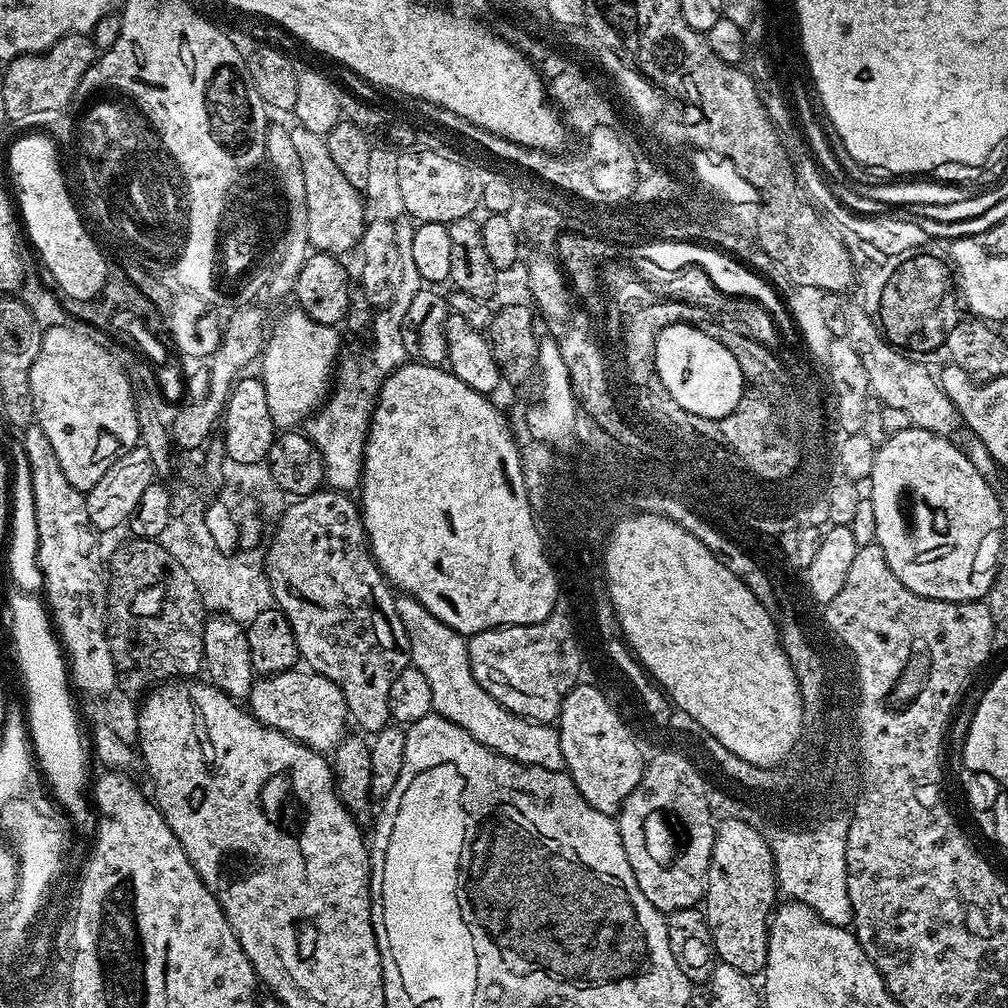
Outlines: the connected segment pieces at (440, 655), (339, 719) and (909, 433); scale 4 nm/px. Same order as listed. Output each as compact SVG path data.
M397 595L396 609L410 638L411 667L422 670L422 674L426 674L426 682L430 682L430 694L434 694L432 710L435 715L462 726L466 734L470 734L478 742L482 742L482 746L494 750L500 756L517 760L520 764L555 772L565 771L559 731L551 723L527 720L524 716L514 714L494 698L490 698L490 694L486 694L486 690L478 686L470 670L468 642L465 637L446 626L446 622L434 618L434 614L426 610L426 606L422 606L410 595Z
M289 670L274 676L260 676L246 699L247 707L265 728L273 728L298 744L321 754L331 753L346 735L350 717L342 690L330 678L311 670Z
M910 427L898 434L888 436L884 443L877 447L874 470L870 477L870 485L872 484L870 499L874 502L874 518L878 521L876 543L886 554L886 562L890 562L890 570L894 570L894 574L898 574L898 578L902 578L902 582L910 586L910 590L914 590L914 594L935 600L983 601L994 582L996 569L999 568L1002 559L1000 547L1004 544L1004 512L1000 509L998 492L986 484L983 475L974 468L974 463L970 462L966 451L956 449L951 443L953 441L947 436L936 436L926 429Z

